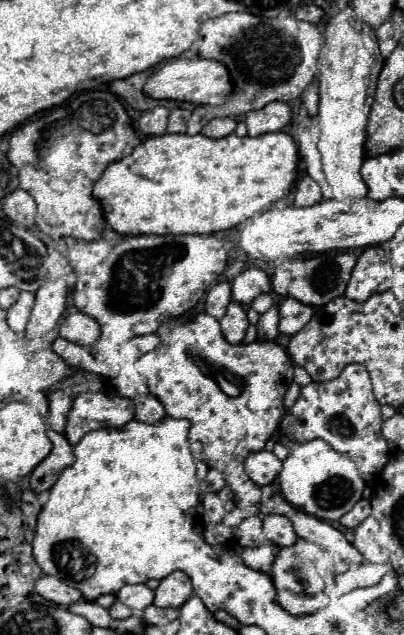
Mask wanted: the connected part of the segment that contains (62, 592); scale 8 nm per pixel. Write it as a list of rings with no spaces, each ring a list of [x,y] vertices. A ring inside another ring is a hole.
[[[42,573],[36,583],[34,583],[34,591],[50,601],[56,601],[60,605],[68,605],[80,599],[80,591],[76,591],[74,587],[68,587],[66,583],[62,583],[56,575],[48,575]]]

